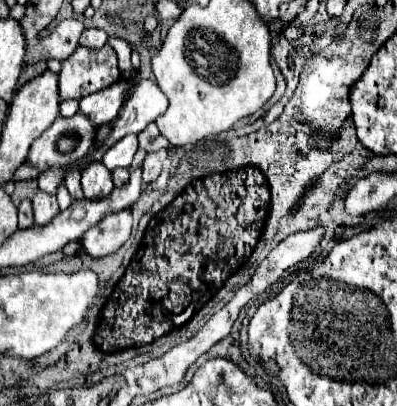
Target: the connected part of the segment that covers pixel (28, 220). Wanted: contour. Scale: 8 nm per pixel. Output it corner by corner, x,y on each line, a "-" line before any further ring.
23,200
19,206
19,228
33,228
35,220
33,220
33,208
31,208
31,200

